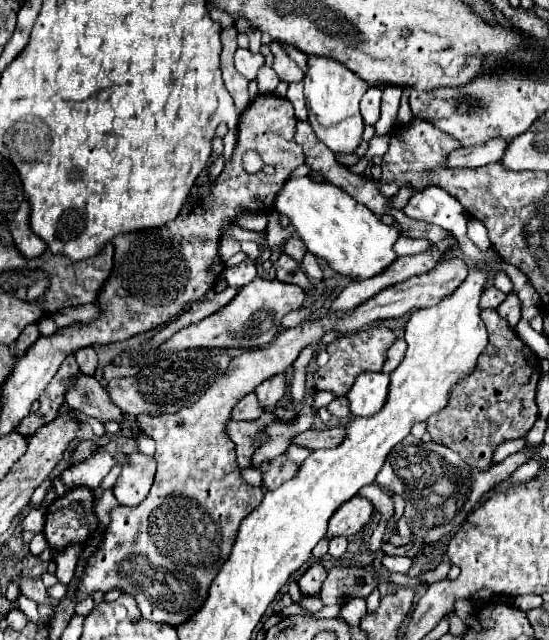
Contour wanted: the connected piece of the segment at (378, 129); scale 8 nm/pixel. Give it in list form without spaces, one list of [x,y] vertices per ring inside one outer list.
[[[387,86],[383,88],[383,104],[381,104],[381,116],[375,122],[375,136],[389,134],[397,124],[397,110],[399,110],[399,98],[401,88]]]

